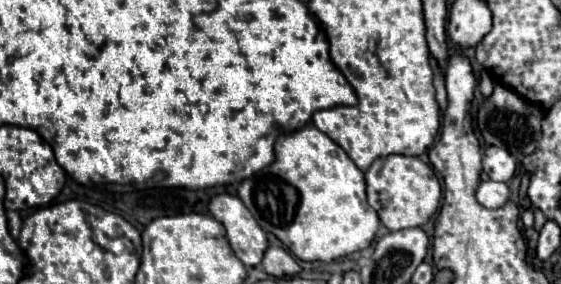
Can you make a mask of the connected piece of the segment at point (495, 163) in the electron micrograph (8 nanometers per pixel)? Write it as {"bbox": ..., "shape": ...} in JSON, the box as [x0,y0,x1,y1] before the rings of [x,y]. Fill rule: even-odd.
{"bbox":[482,146,516,182],"shape":[[[488,146],[484,150],[482,164],[484,164],[484,172],[490,176],[490,180],[498,180],[498,182],[508,182],[516,170],[516,160],[498,146]]]}

